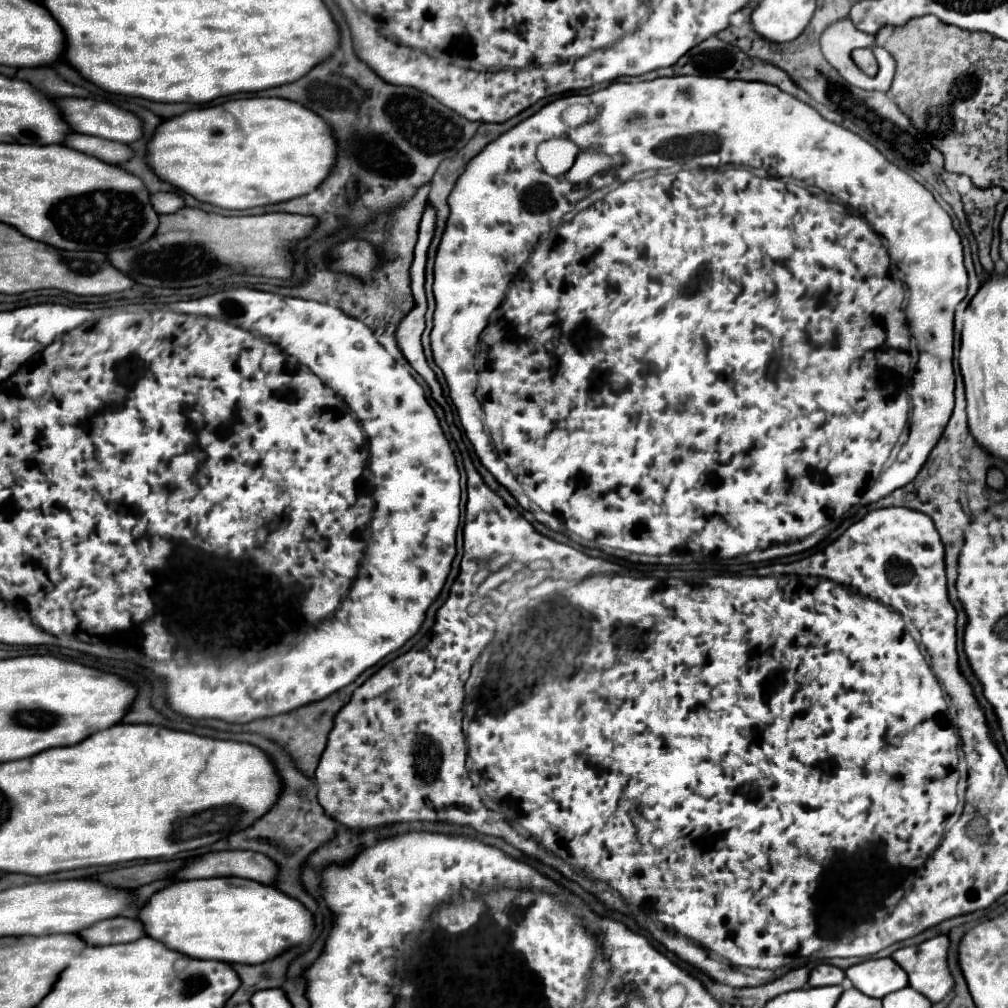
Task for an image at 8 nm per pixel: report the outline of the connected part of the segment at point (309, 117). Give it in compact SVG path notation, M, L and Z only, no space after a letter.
M240 98L240 100L230 100L222 106L210 106L210 108L198 108L198 110L188 110L176 118L170 118L160 124L156 130L152 142L148 144L148 164L152 170L166 182L174 184L176 188L192 194L200 202L208 202L226 210L248 210L256 206L268 206L268 204L278 204L278 202L288 202L292 198L300 198L316 190L324 180L326 174L330 174L330 166L334 166L334 138L330 138L330 126L318 118L312 110L306 110L300 102L286 102L282 98Z

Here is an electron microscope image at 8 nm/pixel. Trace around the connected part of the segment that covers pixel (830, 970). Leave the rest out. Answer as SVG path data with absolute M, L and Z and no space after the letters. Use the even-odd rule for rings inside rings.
M820 964L810 972L810 986L834 986L842 984L844 978L846 978L844 970L830 964Z

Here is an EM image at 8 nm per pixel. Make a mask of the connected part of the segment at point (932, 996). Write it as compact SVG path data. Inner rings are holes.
M940 934L920 946L900 948L892 954L892 958L906 970L910 986L930 1002L944 1000L954 988L954 978L948 968L948 948L948 936Z

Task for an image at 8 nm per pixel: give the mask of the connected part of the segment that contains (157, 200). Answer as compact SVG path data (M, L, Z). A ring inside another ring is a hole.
M156 192L152 194L152 204L158 214L174 214L184 208L184 200L176 192Z

